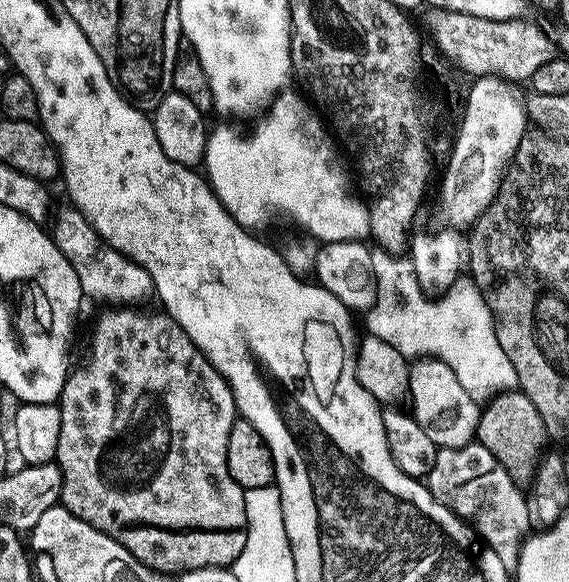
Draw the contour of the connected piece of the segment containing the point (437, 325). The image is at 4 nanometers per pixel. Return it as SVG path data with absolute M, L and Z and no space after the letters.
M389 250L373 252L371 266L377 289L375 300L367 310L368 335L383 338L387 346L395 346L395 350L399 350L399 354L403 354L406 358L425 357L447 362L447 366L451 366L451 370L455 373L455 378L459 378L463 390L467 390L467 394L471 394L471 398L475 401L485 402L490 399L491 394L516 389L515 366L511 366L507 354L503 354L503 346L499 346L499 338L495 338L493 315L473 280L458 278L452 286L434 298L421 287L413 269L412 259L397 255L401 254L394 254Z

